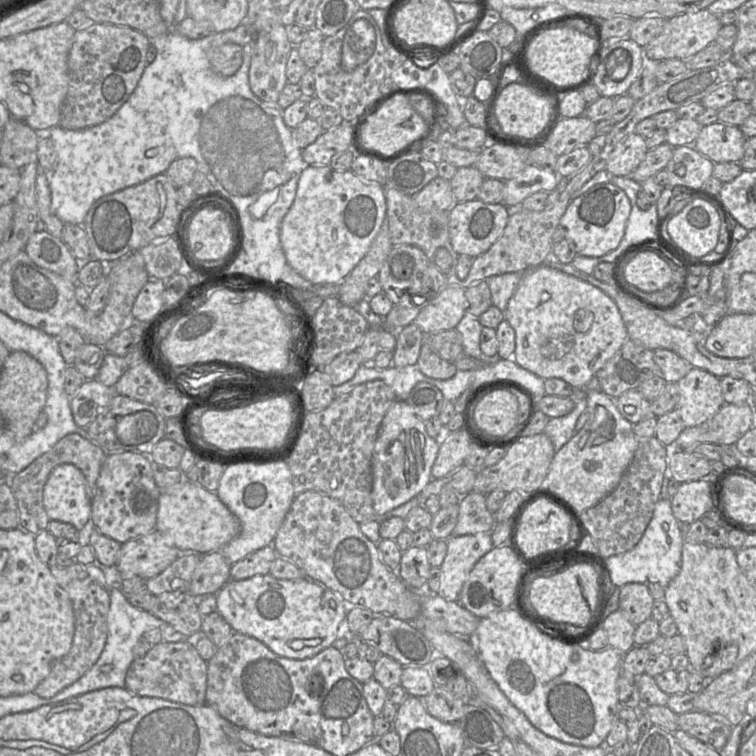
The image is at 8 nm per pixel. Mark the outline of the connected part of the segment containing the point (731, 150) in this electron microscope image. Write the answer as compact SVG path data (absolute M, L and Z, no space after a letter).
M715 122L702 127L693 146L714 163L739 163L746 139L739 126Z

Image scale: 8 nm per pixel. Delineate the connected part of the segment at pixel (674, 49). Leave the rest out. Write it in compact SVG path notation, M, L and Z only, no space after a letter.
M707 8L672 16L666 19L663 31L643 47L644 55L651 60L689 58L714 42L721 28L718 16Z

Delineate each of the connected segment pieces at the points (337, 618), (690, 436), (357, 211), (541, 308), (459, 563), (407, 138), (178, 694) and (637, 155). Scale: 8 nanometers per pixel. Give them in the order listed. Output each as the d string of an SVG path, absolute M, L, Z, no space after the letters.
M254 575L244 580L228 581L217 593L217 611L235 633L258 639L275 654L290 659L306 659L333 645L340 623L349 606L341 595L309 578L277 579L272 575Z
M748 403L724 404L707 421L685 428L676 439L675 447L687 450L701 443L734 445L752 426L753 412Z
M308 166L300 175L294 201L284 216L280 226L280 243L287 263L299 275L313 284L333 284L341 281L355 268L365 256L374 238L383 225L386 218L386 202L384 185L368 181L354 174L352 171L336 171L329 166Z
M548 265L522 273L522 279L504 311L505 320L515 331L513 359L542 379L559 378L574 388L591 387L596 373L628 339L618 306L598 287Z
M490 532L451 535L440 566L441 582L437 594L448 601L457 601L472 568L493 547Z
M396 95L380 105L355 132L354 145L359 151L385 156L409 144L425 130L424 119L411 107L409 98Z
M193 640L162 641L130 665L125 688L133 694L171 700L185 705L206 704L208 663L197 652Z
M636 133L624 137L609 155L605 170L611 175L628 176L648 152L645 138Z

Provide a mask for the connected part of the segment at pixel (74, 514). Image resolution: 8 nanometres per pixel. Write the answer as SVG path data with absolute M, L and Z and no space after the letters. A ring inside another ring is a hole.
M70 463L55 467L44 486L43 505L50 520L69 523L80 531L91 519L89 486L83 472Z

